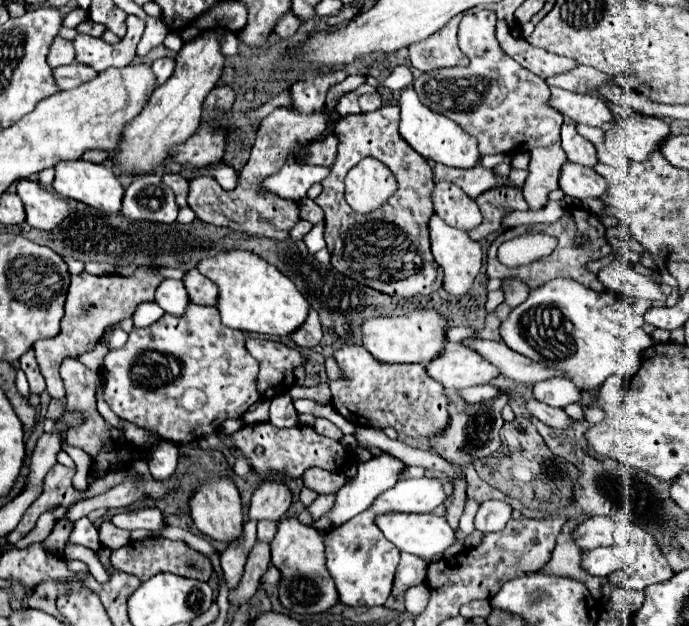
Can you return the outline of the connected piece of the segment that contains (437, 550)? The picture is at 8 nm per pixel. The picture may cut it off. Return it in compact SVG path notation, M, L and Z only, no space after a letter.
M386 512L376 516L376 526L380 528L380 532L386 536L386 540L390 540L398 550L402 552L410 552L414 556L426 558L430 562L440 560L444 556L444 550L448 546L454 544L456 534L452 532L452 528L448 526L446 518L436 516L436 514L404 514L404 512Z

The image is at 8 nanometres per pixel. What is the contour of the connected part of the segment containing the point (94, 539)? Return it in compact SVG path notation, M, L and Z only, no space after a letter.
M86 516L80 518L70 534L70 540L72 544L82 544L82 546L88 546L92 548L94 552L100 550L100 540L98 540L98 530L94 528L94 524L88 520Z

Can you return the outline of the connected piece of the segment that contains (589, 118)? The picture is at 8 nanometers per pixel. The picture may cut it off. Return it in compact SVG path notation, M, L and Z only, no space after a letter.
M550 88L550 104L560 114L572 118L574 122L582 122L588 126L606 126L614 120L610 108L598 94L578 94L564 88Z

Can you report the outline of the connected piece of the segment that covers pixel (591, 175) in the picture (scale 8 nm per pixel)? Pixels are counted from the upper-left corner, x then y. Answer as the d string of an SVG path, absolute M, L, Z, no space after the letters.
M566 162L560 174L560 188L566 196L576 200L600 198L606 192L606 180L594 168Z

